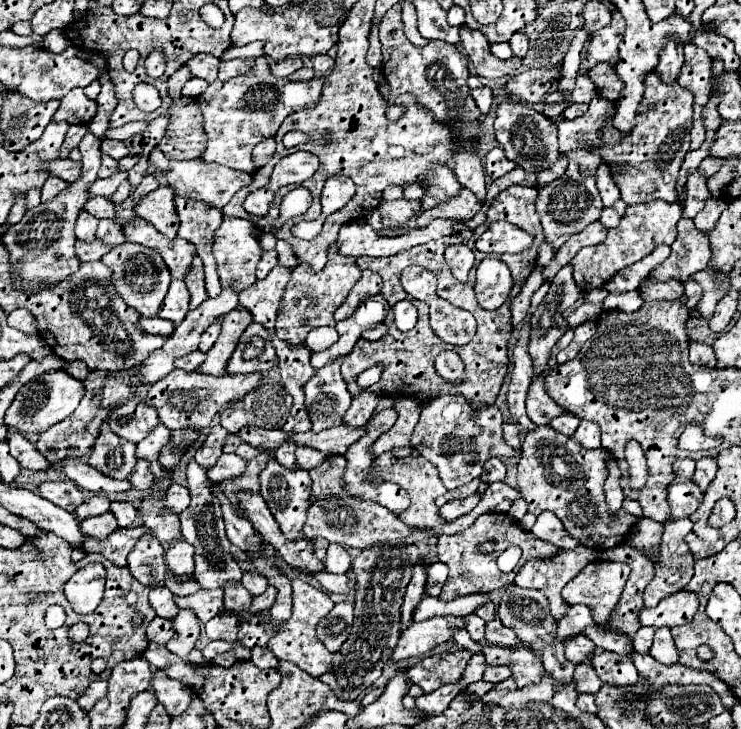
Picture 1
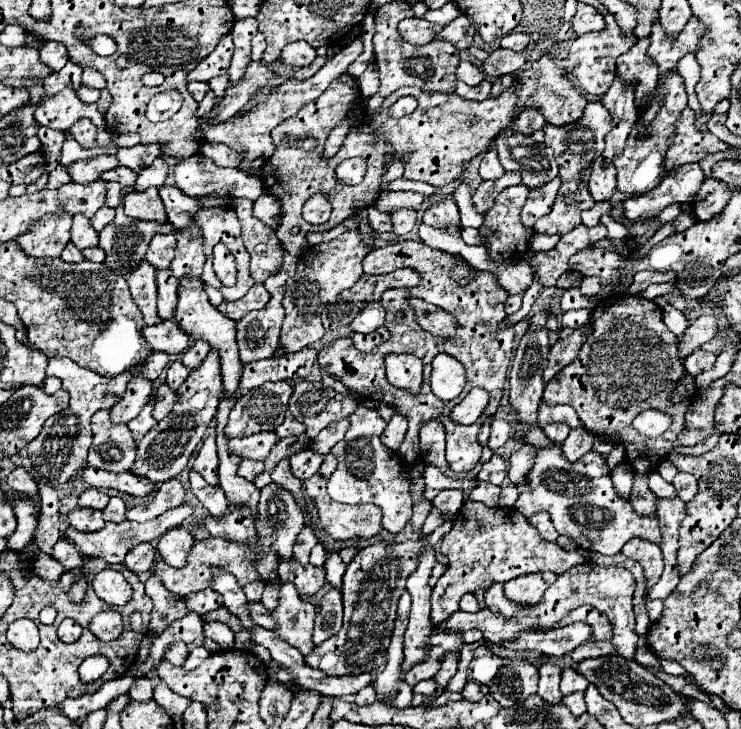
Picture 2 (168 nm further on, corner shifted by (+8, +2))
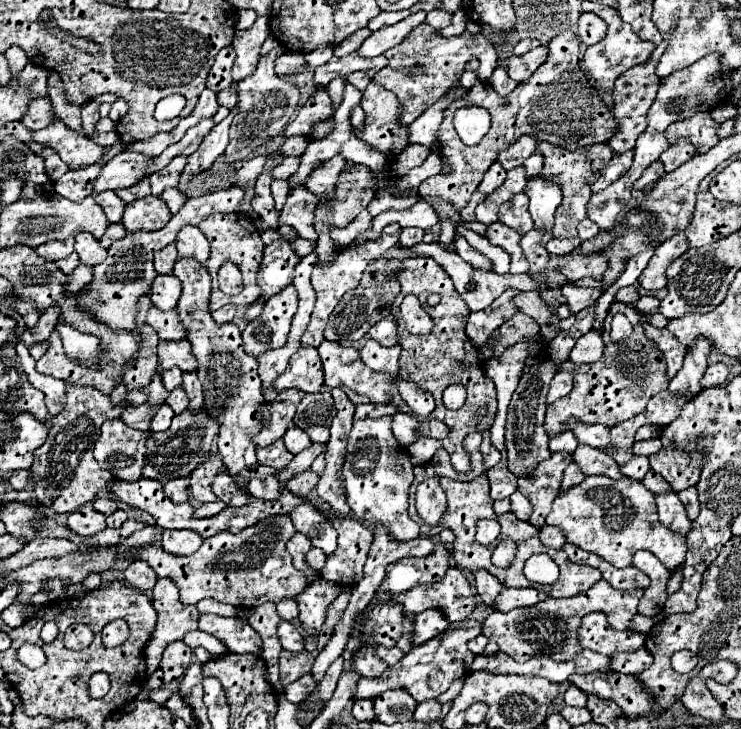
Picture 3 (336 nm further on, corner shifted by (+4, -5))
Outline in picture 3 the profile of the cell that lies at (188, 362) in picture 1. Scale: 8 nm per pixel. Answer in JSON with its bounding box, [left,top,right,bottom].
[166,387,188,415]

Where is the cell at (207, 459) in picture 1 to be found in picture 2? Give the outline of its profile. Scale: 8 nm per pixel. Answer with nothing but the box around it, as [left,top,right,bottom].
[192,434,218,486]

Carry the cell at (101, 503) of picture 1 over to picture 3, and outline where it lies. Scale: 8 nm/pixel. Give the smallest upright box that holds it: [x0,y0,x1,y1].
[92,497,118,515]

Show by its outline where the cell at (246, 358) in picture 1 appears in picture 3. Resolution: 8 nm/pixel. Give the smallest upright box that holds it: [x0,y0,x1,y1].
[242,285,298,357]

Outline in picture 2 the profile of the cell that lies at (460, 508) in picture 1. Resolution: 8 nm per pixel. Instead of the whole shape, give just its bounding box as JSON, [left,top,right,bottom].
[422,508,446,536]

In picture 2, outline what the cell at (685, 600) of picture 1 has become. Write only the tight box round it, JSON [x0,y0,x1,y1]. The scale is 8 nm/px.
[646,600,664,622]

